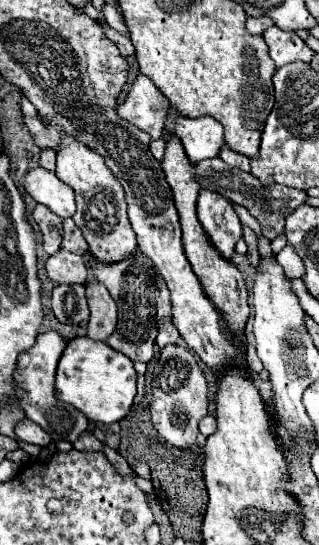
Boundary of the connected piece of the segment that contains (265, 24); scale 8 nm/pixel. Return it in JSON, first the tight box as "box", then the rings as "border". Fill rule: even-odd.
{"box":[246,16,274,34],"border":[[[258,16],[258,18],[248,18],[246,20],[246,30],[250,34],[262,34],[270,26],[274,26],[274,22],[268,16]]]}

